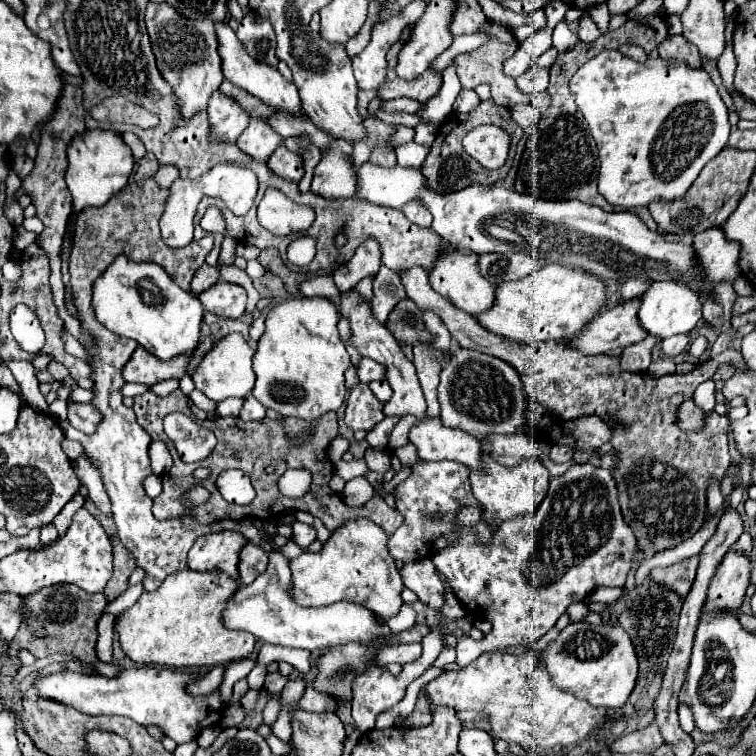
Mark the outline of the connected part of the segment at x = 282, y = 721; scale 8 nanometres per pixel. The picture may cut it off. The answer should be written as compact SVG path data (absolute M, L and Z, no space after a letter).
M281 707L281 711L279 711L279 719L277 719L277 723L271 727L273 729L273 735L275 737L279 737L283 743L287 743L289 739L291 739L291 725L289 725L289 711L291 709L287 709L287 707Z

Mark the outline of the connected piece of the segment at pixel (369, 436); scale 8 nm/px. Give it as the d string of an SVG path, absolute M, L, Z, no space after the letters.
M385 417L366 434L366 441L375 449L384 450L389 442L389 435L399 421L399 417Z

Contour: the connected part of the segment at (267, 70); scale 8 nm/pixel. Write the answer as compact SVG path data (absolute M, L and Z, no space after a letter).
M225 21L215 23L215 33L217 33L217 41L219 41L221 69L223 69L225 79L233 81L237 87L241 87L241 89L245 89L247 93L259 97L261 101L279 107L281 111L289 111L289 113L293 113L293 115L299 115L299 113L301 113L297 87L295 87L291 81L283 79L283 75L277 71L277 67L271 67L271 65L265 65L265 63L253 59L253 57L247 53L243 41L237 37L237 33L235 33Z

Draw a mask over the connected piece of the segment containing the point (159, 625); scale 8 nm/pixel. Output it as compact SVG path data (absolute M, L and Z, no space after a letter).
M179 571L171 573L163 585L151 593L143 593L139 601L119 615L117 621L117 635L125 655L135 663L157 663L167 667L215 667L215 665L229 665L233 661L247 659L255 647L257 637L247 631L233 631L223 625L223 611L241 583L227 573L219 571Z

